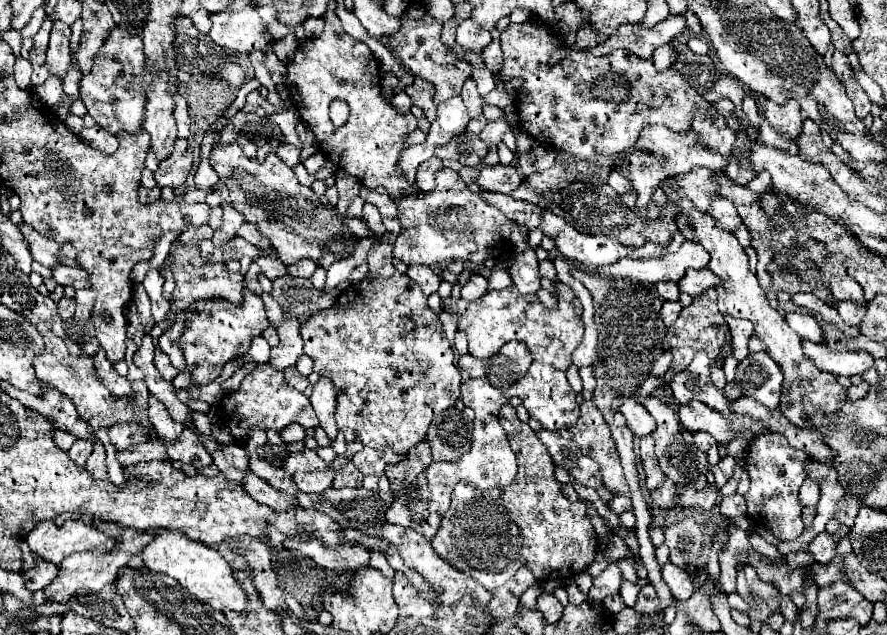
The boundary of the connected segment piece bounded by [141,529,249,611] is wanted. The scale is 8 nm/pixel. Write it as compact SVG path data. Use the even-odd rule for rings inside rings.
M159 529L155 533L155 539L151 545L143 549L143 563L149 571L159 571L175 581L179 581L193 597L199 601L207 603L209 607L217 611L245 611L247 609L247 593L241 587L241 581L233 575L233 569L227 565L227 561L211 547L203 545L201 541L189 539L181 531L169 531L169 529Z

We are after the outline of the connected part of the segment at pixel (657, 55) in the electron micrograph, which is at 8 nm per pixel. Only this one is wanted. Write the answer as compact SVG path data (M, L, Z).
M663 45L663 47L655 49L651 59L653 59L653 65L657 71L665 71L667 67L671 67L671 61L675 61L675 53L669 45Z

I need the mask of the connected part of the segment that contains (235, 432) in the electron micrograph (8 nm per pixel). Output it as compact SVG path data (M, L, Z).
M255 363L255 369L251 373L245 375L245 379L241 381L239 389L229 393L227 397L223 397L221 407L227 415L235 415L235 419L227 419L231 435L239 441L245 441L249 437L249 431L253 425L259 425L261 429L273 429L273 431L281 431L283 427L287 427L289 423L299 423L303 427L317 427L319 419L315 417L315 411L311 409L309 399L297 391L295 387L291 387L283 373L277 371L275 367L271 367L269 363Z

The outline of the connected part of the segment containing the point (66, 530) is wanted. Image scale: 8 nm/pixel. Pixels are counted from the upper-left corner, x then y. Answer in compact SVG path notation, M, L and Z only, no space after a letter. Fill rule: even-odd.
M67 519L63 527L57 527L53 521L41 521L27 535L27 543L41 559L55 565L61 565L61 561L71 553L79 553L93 547L111 549L113 545L109 537L105 537L91 525L71 519Z

